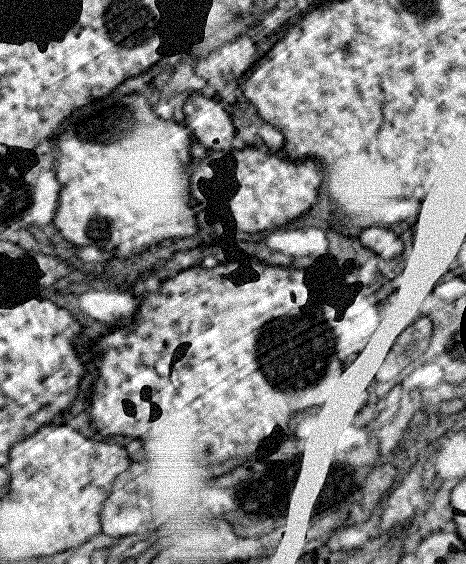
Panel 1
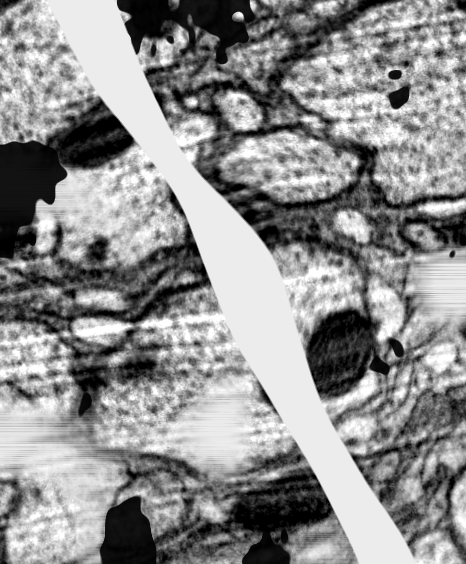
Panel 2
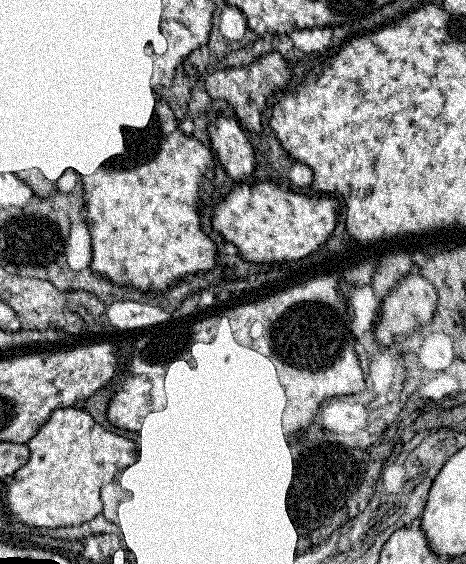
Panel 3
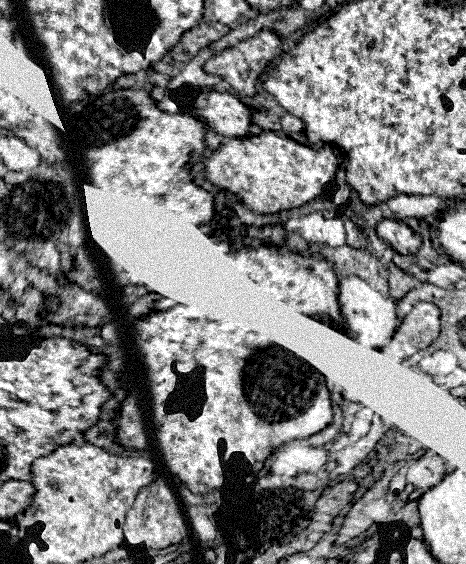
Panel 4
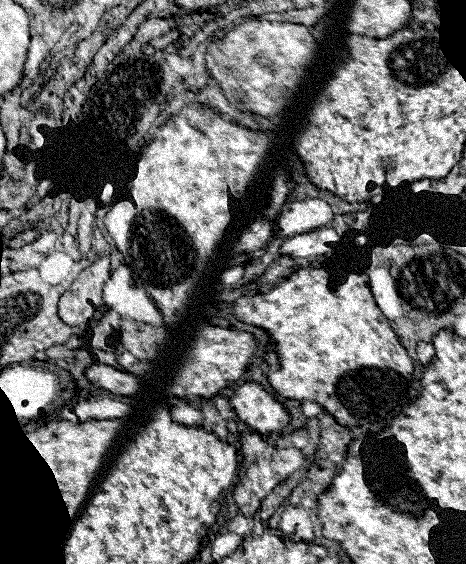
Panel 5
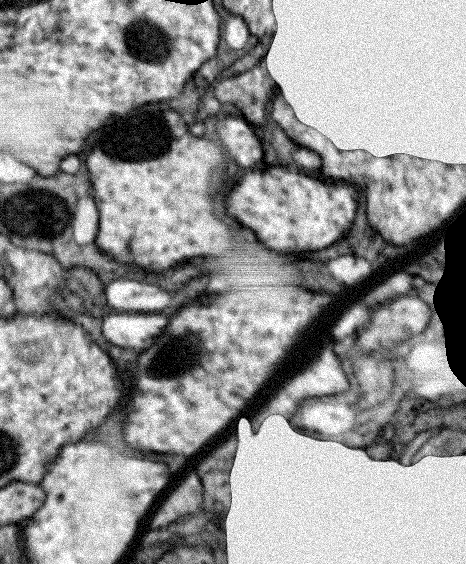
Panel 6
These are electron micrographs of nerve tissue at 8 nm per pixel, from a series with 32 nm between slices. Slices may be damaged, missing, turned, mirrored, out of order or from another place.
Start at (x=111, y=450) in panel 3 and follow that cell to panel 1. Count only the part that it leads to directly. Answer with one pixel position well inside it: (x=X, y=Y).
(x=59, y=482)

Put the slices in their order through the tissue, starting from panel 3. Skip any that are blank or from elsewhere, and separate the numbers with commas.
3, 6, 5, 2, 4, 1

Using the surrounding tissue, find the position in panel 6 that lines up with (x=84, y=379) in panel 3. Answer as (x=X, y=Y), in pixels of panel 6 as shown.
(x=91, y=408)

